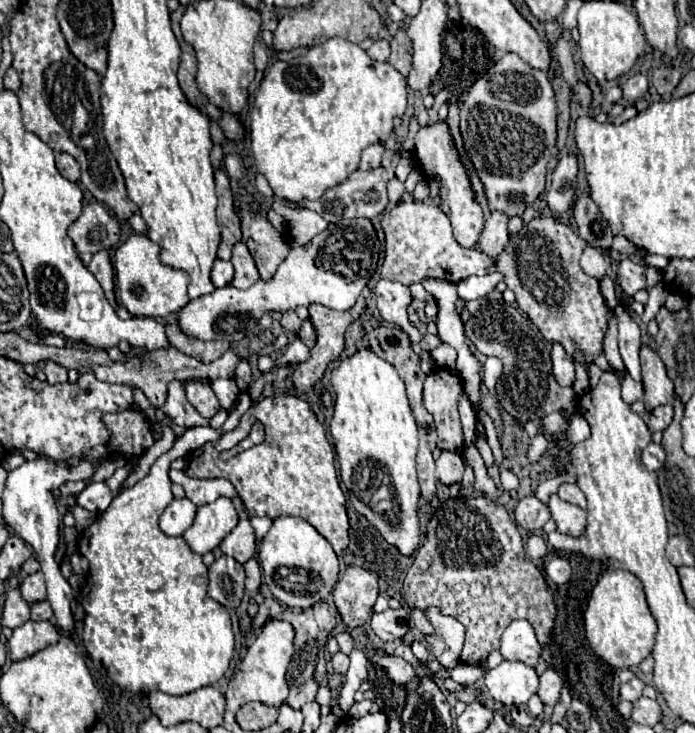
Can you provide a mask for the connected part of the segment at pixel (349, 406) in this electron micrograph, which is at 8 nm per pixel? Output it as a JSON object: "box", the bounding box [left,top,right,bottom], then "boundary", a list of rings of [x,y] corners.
{"box":[330,348,420,556],"boundary":[[[366,348],[340,362],[340,366],[332,372],[332,386],[338,396],[334,404],[330,432],[338,454],[340,478],[348,488],[350,502],[356,508],[356,512],[362,514],[388,544],[398,548],[402,556],[412,556],[420,548],[420,486],[416,478],[418,428],[408,406],[404,382],[398,378],[398,372],[396,368],[392,368],[392,364],[380,360],[372,350]]]}

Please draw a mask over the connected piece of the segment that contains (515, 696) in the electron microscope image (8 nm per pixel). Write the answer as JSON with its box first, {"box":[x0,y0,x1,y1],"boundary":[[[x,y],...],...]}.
{"box":[484,662,538,706],"boundary":[[[502,662],[484,674],[486,688],[496,702],[506,706],[526,704],[538,690],[538,676],[532,666],[520,662]]]}

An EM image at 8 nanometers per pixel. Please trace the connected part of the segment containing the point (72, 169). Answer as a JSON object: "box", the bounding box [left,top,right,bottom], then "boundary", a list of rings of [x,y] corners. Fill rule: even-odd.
{"box":[56,154,80,182],"boundary":[[[58,154],[56,156],[56,168],[70,182],[78,182],[80,180],[80,164],[70,154]]]}

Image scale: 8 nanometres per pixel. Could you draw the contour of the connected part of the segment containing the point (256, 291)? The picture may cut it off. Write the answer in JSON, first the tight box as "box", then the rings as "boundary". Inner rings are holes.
{"box":[178,218,380,342],"boundary":[[[352,218],[342,220],[340,224],[328,224],[328,228],[312,242],[292,248],[268,282],[258,280],[246,290],[234,286],[218,288],[200,300],[192,300],[178,312],[178,324],[184,332],[188,332],[188,336],[196,336],[200,340],[224,338],[228,342],[236,342],[240,336],[252,332],[266,312],[282,314],[310,304],[322,304],[332,310],[348,310],[356,304],[356,298],[370,282],[378,264],[378,254],[380,242],[370,220]]]}

